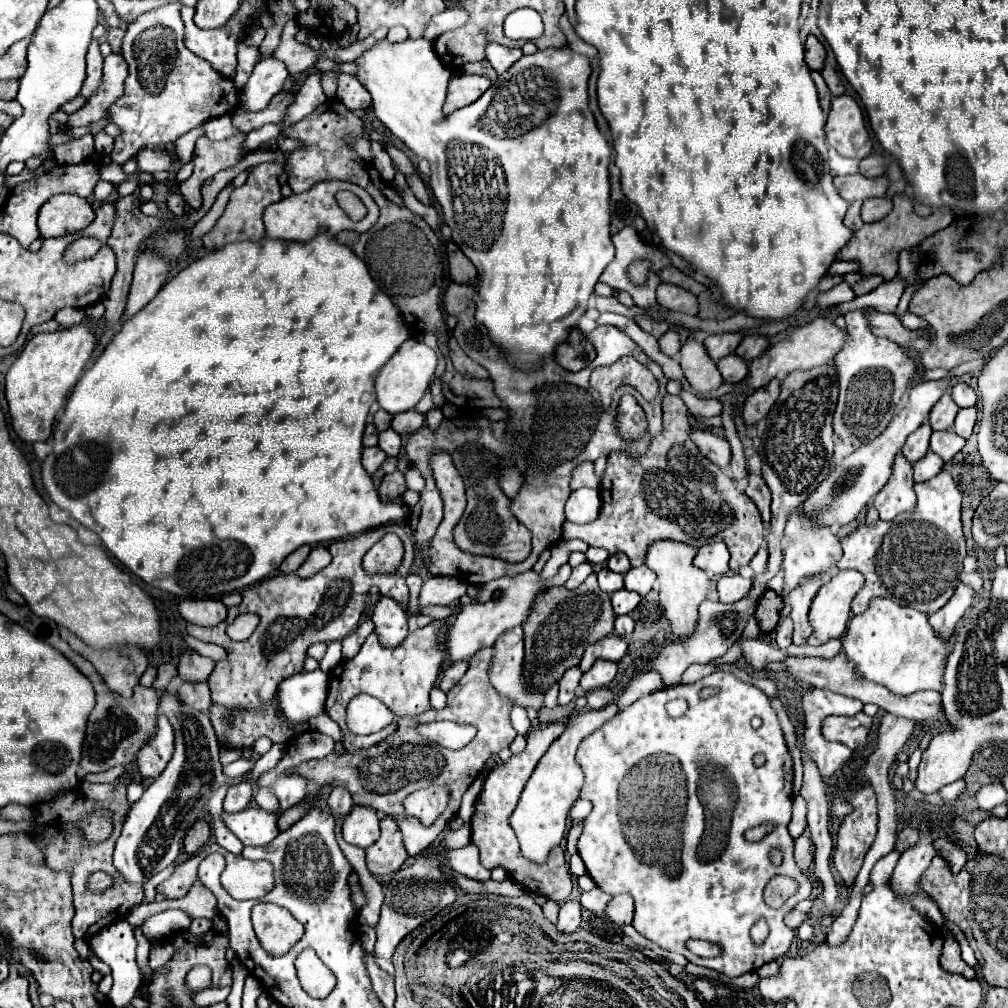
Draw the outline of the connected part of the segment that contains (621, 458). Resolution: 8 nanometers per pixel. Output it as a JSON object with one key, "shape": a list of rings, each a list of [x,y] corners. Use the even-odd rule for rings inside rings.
{"shape":[[[666,394],[662,400],[662,412],[662,432],[652,438],[642,456],[630,456],[626,452],[612,452],[608,456],[608,466],[600,484],[600,516],[592,524],[582,526],[566,522],[562,526],[564,538],[582,538],[588,546],[606,548],[610,554],[622,552],[630,558],[632,566],[640,566],[644,562],[646,546],[658,538],[670,538],[692,546],[722,540],[732,556],[730,570],[738,572],[752,560],[764,540],[764,522],[760,512],[744,492],[736,490],[734,480],[726,476],[720,466],[704,460],[692,444],[688,436],[692,430],[688,408],[682,398]],[[724,506],[728,506],[728,514],[724,512]],[[688,510],[696,510],[698,516],[682,516]],[[666,512],[670,512],[670,516],[666,516]]]}

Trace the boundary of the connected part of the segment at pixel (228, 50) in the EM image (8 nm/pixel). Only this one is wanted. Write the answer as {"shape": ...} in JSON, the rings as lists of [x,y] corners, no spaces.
{"shape":[[[182,8],[182,20],[186,26],[186,48],[196,56],[208,60],[212,68],[226,76],[234,78],[238,58],[236,58],[236,38],[228,36],[224,28],[220,30],[202,30],[192,20],[194,8]]]}

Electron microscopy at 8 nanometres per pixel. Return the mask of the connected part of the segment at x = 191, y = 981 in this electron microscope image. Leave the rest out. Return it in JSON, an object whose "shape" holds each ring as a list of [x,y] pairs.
{"shape":[[[194,966],[186,976],[186,984],[194,992],[208,988],[208,984],[210,984],[210,968],[208,966]]]}

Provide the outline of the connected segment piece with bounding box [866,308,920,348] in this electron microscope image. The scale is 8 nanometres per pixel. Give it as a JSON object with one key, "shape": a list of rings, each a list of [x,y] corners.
{"shape":[[[868,308],[868,326],[872,330],[872,334],[876,332],[876,336],[882,336],[882,338],[888,338],[904,348],[908,348],[908,342],[916,336],[920,336],[920,332],[912,332],[908,328],[902,326],[902,322],[894,316],[894,314],[882,314],[878,310],[872,310]]]}

